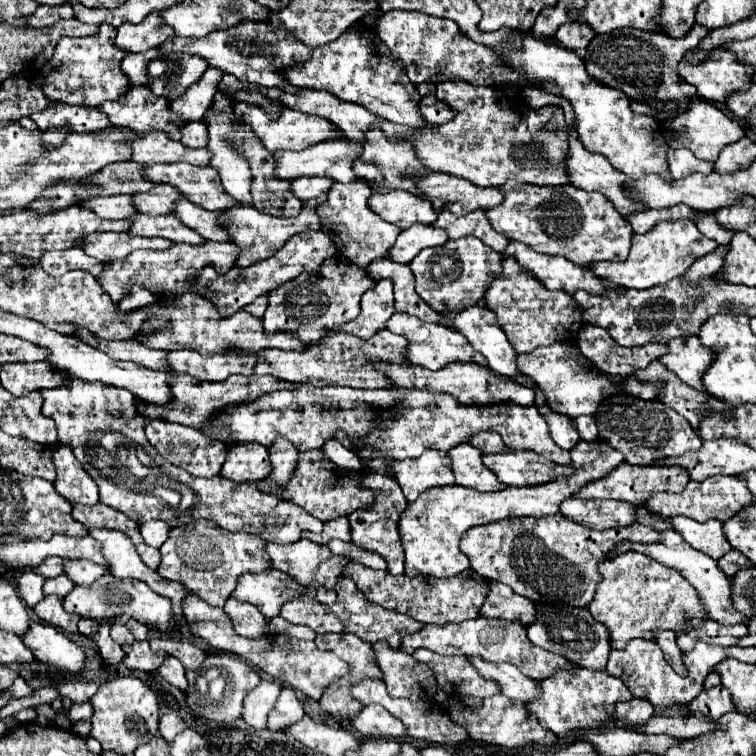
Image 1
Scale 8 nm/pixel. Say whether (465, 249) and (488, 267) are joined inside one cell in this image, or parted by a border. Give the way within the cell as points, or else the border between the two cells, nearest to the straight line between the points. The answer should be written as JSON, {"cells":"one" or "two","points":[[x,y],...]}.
{"cells":"one","points":[[479,262]]}

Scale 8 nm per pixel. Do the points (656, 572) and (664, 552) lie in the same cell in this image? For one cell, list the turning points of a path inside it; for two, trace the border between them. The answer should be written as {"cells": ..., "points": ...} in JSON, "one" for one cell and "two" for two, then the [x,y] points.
{"cells":"two","points":[[621,555],[631,550],[648,555],[648,557],[663,563],[666,567],[679,571],[682,577],[687,582],[690,582],[690,585],[693,587]]}

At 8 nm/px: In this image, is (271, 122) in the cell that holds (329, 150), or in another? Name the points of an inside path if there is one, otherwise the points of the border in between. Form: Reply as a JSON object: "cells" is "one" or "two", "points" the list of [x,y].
{"cells":"two","points":[[271,152],[277,150],[302,151],[302,149],[305,149],[306,147],[317,145],[322,141],[330,140],[332,137],[336,136]]}

